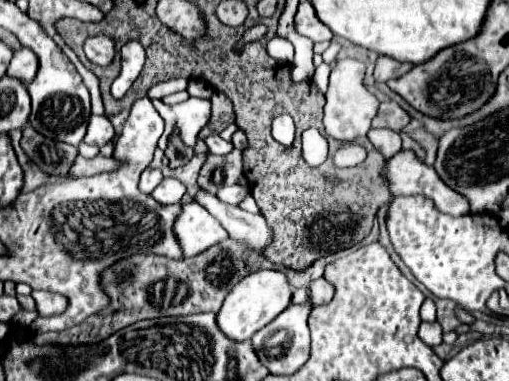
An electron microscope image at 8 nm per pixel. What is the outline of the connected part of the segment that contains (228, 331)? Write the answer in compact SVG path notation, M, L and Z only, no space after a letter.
M259 269L247 277L243 277L235 289L227 295L221 311L217 313L217 325L219 329L233 341L247 341L253 333L263 329L267 323L271 323L283 309L291 303L291 285L287 281L287 275L283 271L273 269Z

